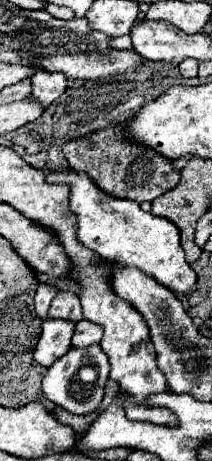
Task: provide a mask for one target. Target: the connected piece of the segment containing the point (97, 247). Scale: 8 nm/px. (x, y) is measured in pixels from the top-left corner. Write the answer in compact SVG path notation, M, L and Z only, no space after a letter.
M52 169L46 175L46 181L70 187L68 209L78 219L76 239L84 247L96 251L106 261L126 263L130 267L142 269L146 275L152 275L158 283L166 285L174 293L194 291L196 273L184 259L184 251L180 247L180 231L174 223L142 211L136 201L102 195L98 185L92 183L90 177L82 171Z

